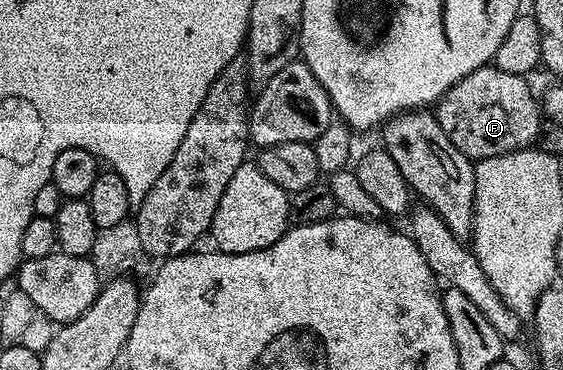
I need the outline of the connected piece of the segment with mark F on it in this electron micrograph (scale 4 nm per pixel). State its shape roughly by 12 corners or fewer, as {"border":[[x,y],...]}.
{"border":[[482,66],[434,116],[472,160],[526,150],[545,126],[524,75]]}

